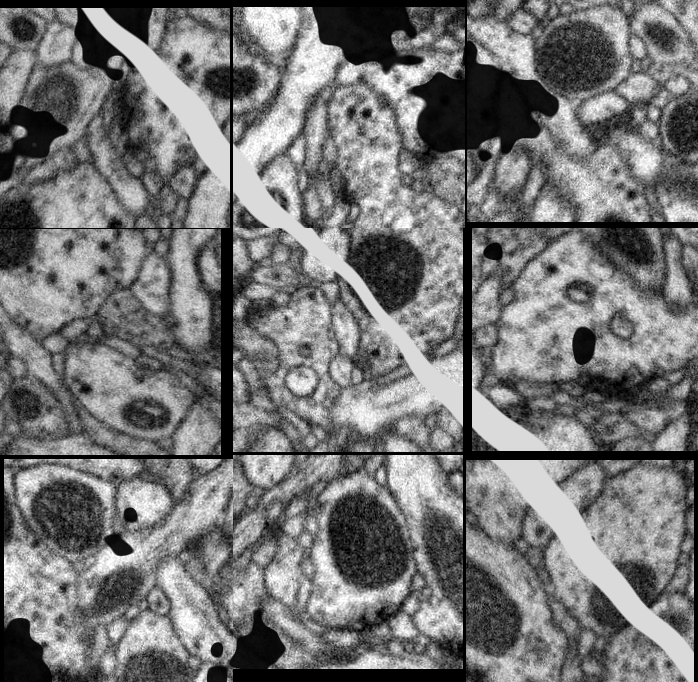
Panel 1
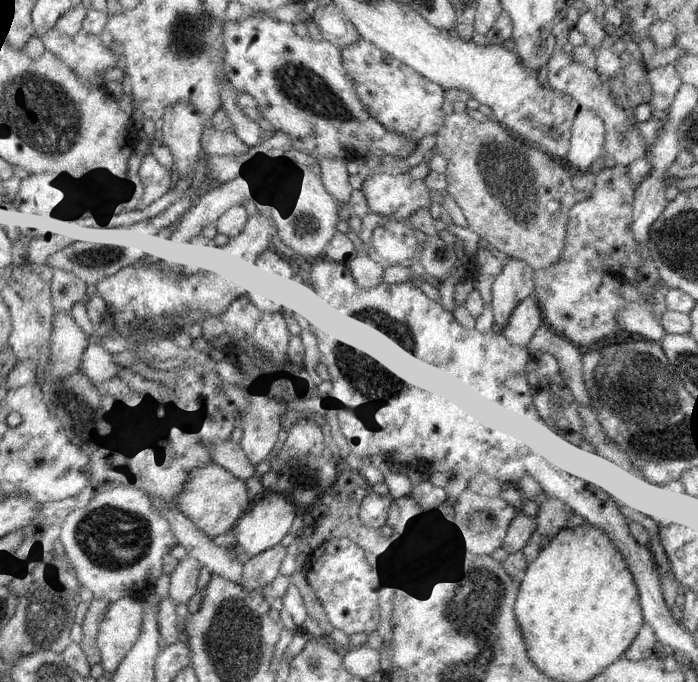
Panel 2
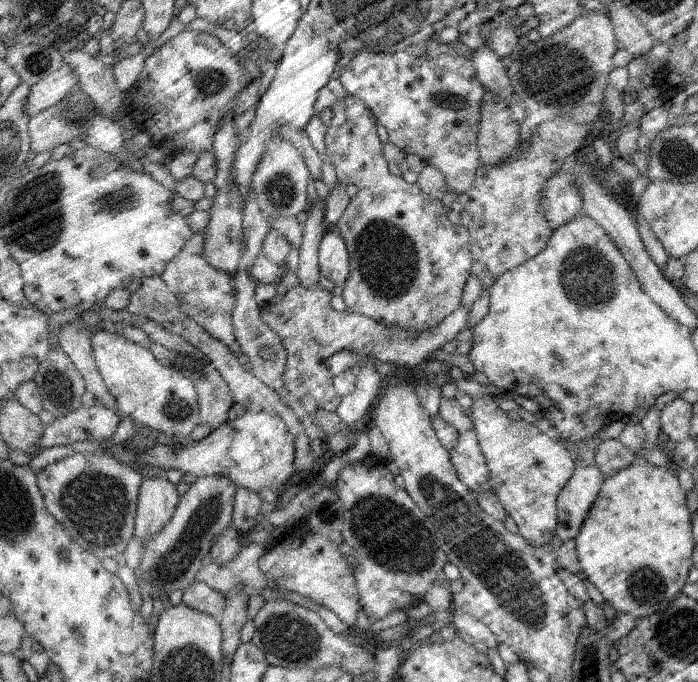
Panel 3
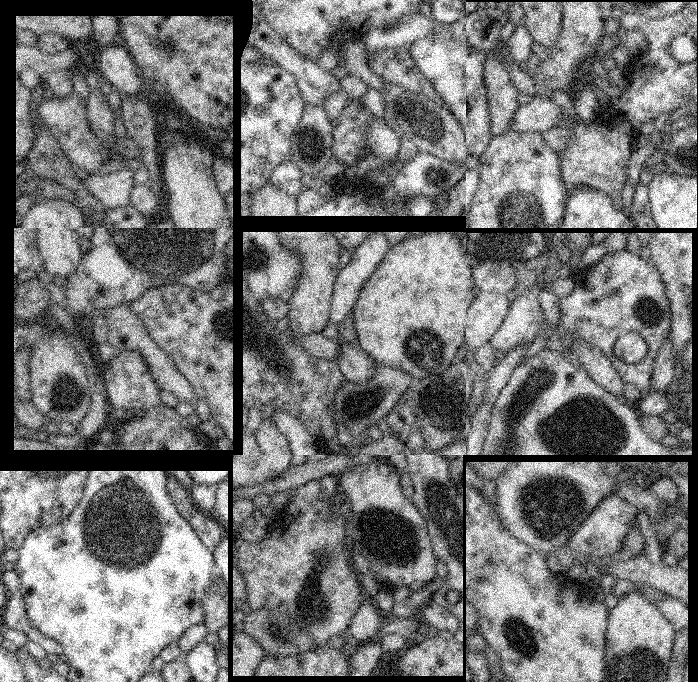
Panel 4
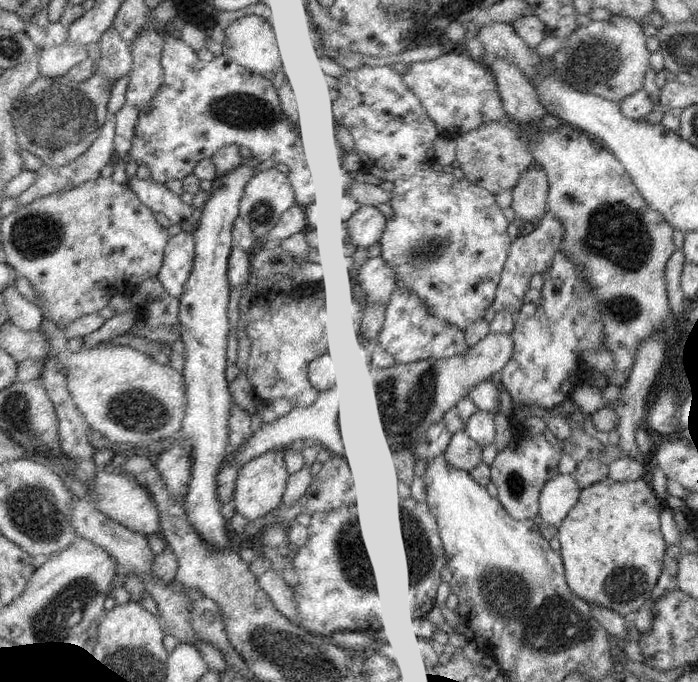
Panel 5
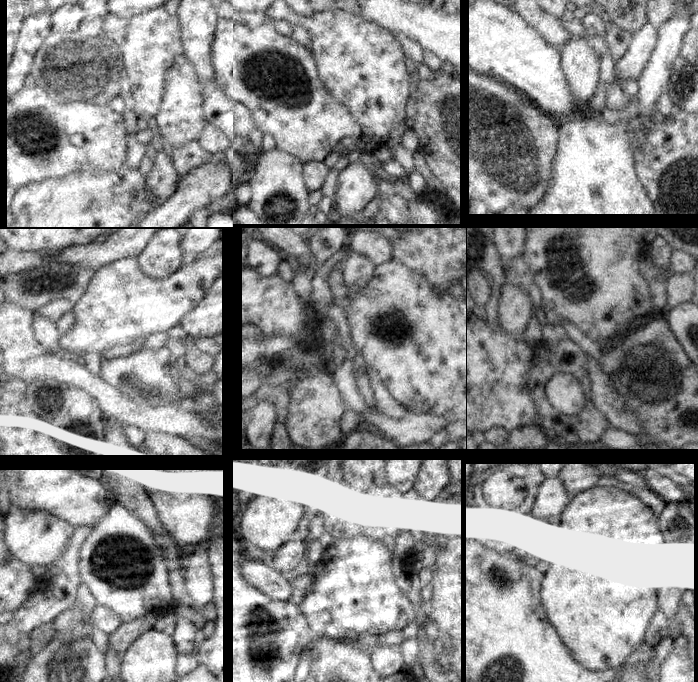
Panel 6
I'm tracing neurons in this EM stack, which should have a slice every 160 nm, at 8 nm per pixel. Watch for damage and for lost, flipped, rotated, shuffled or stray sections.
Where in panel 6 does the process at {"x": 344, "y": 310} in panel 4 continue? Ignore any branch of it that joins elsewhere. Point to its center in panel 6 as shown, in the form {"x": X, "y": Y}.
{"x": 550, "y": 499}

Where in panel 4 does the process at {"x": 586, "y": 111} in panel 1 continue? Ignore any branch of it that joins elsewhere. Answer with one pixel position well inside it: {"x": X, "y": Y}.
{"x": 514, "y": 222}

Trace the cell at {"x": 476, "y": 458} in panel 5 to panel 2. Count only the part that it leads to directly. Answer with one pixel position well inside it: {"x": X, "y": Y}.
{"x": 403, "y": 512}

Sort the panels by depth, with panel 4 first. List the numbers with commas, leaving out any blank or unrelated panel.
4, 3, 1, 5, 6, 2

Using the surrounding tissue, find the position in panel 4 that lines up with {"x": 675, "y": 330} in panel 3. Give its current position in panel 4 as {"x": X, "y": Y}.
{"x": 204, "y": 568}

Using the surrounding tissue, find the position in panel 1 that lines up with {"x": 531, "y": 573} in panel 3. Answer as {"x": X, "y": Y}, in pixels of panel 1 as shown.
{"x": 502, "y": 591}

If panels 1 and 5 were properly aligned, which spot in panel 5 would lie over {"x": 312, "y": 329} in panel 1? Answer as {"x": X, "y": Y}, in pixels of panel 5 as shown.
{"x": 312, "y": 320}

